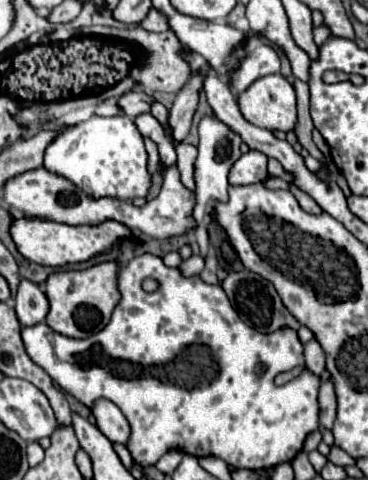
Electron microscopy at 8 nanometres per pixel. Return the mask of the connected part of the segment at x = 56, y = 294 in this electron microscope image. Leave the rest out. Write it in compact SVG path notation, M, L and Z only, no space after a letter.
M103 262L83 272L57 272L47 278L45 294L49 298L51 310L47 314L47 324L69 338L89 338L103 330L109 320L111 312L119 302L119 290L117 290L117 264L115 262Z

